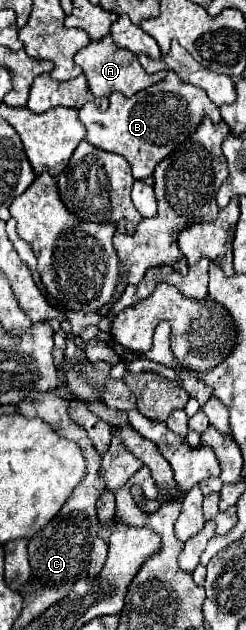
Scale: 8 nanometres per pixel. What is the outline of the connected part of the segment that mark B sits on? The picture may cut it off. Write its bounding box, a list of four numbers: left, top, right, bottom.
[80,72,222,180]

